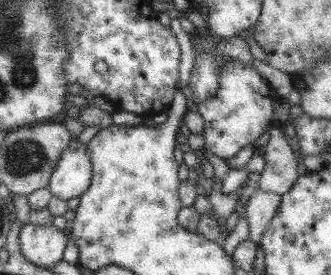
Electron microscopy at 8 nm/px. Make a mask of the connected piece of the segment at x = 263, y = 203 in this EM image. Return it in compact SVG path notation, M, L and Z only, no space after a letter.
M258 189L252 192L246 201L244 213L250 241L260 244L268 225L273 221L282 204L283 196L275 192Z

